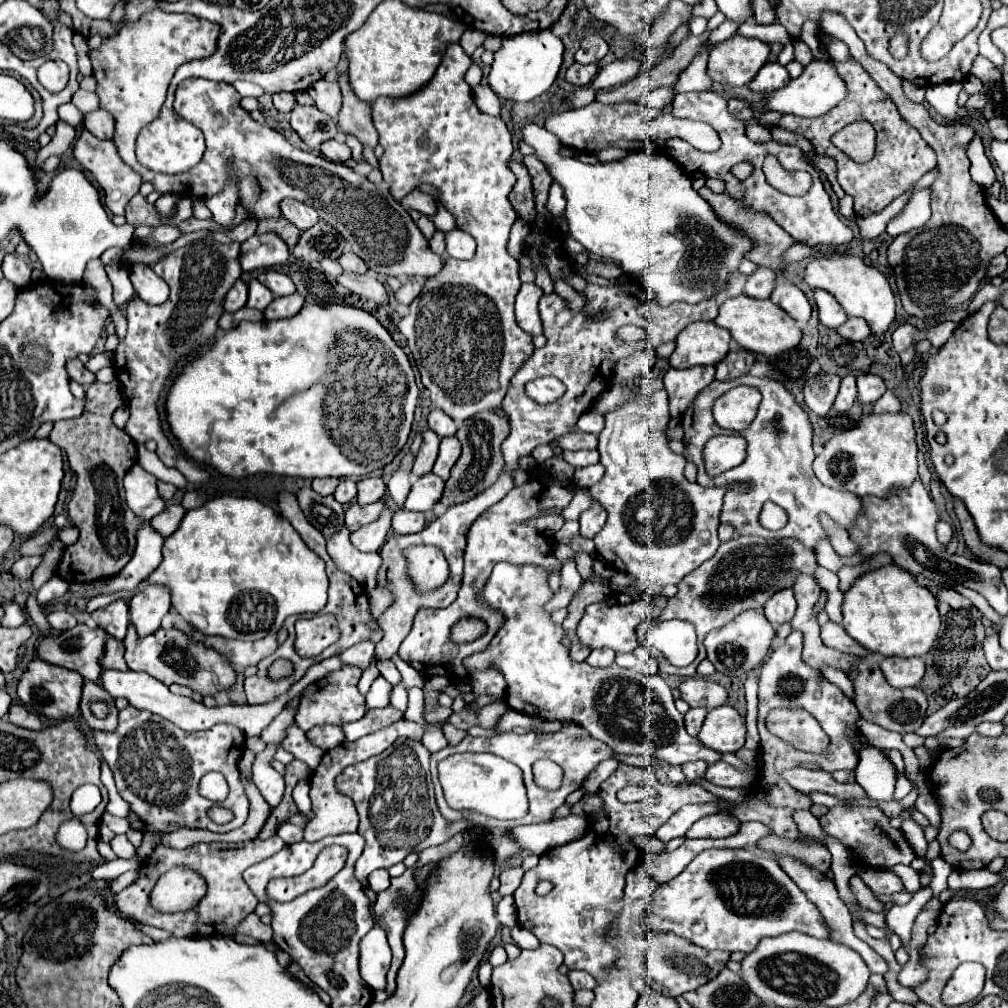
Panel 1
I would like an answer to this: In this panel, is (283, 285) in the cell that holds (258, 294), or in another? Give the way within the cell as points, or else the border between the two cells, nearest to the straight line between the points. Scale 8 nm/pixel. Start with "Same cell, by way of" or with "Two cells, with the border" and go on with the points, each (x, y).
Two cells, with the border (255, 278), (259, 282), (261, 282), (263, 286), (266, 286), (269, 290), (271, 290), (271, 292), (274, 294), (274, 297)

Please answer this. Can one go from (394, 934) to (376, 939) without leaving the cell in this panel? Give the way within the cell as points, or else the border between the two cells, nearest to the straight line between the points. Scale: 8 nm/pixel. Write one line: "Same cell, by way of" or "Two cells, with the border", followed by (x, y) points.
Two cells, with the border (375, 924), (379, 925), (387, 933), (388, 943), (392, 950), (392, 962), (389, 971), (387, 972), (387, 986), (385, 986), (385, 991)

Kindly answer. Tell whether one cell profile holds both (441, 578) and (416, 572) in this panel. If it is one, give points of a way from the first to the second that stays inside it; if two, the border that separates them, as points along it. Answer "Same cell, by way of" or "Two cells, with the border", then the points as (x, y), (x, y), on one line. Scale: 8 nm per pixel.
Same cell, by way of (428, 577)

